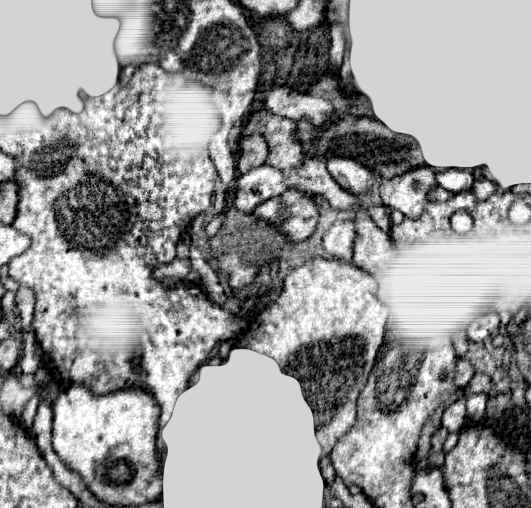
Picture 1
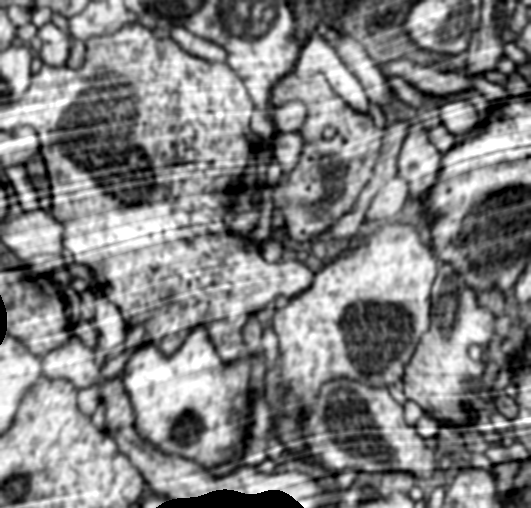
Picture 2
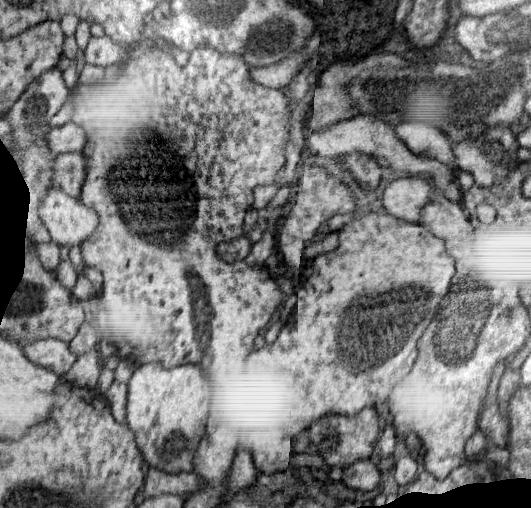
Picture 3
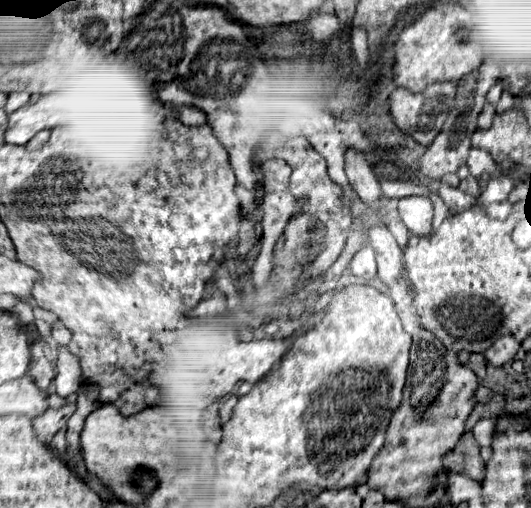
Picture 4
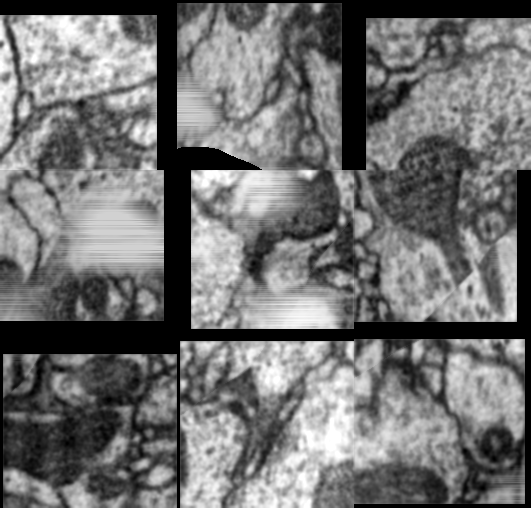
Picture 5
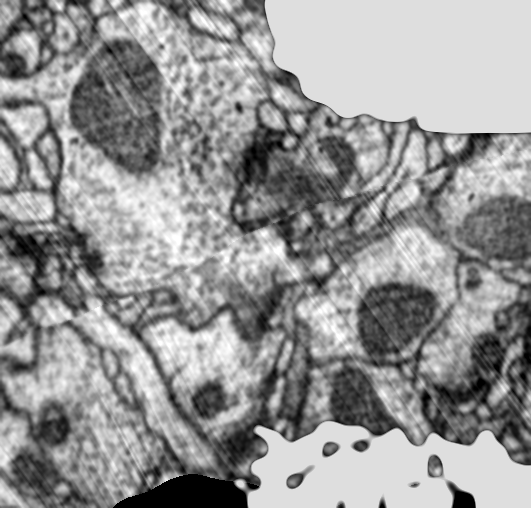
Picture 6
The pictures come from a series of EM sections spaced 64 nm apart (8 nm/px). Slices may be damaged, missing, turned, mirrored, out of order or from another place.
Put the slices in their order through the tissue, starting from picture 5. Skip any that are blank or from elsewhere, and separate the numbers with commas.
5, 3, 1, 4, 2, 6

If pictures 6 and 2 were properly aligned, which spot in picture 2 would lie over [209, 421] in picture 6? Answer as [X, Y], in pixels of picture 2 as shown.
[191, 448]

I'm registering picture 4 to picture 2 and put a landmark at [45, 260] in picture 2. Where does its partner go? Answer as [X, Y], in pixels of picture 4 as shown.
[8, 299]

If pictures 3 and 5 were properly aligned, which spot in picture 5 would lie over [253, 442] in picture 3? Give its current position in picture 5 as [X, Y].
[28, 91]

